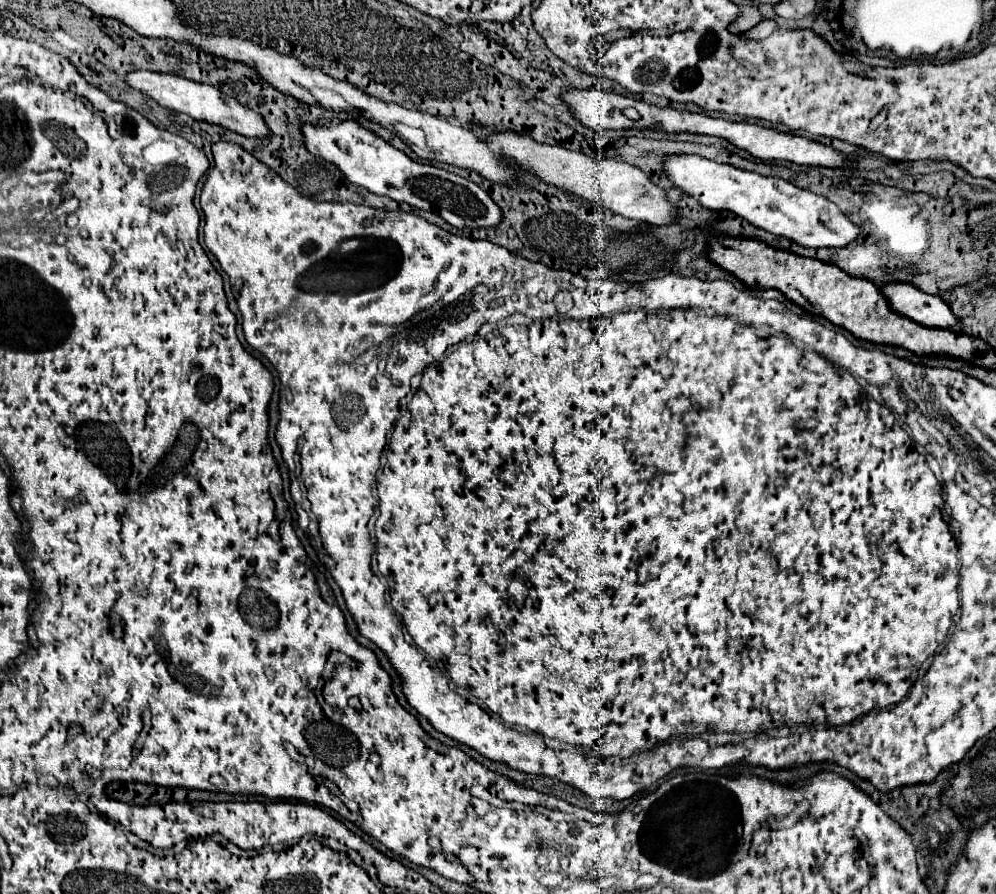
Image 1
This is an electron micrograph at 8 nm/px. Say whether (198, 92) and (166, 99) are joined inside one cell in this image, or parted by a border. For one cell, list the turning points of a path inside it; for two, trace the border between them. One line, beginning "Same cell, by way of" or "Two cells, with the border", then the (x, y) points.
Same cell, by way of (182, 96)

